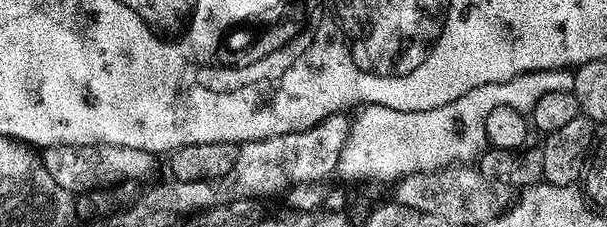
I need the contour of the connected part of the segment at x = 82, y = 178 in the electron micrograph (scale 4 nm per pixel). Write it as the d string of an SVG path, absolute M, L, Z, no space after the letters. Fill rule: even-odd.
M49 146L43 151L42 154L44 163L46 164L46 170L50 172L50 176L54 176L54 180L58 184L62 184L62 188L71 190L73 195L79 196L89 190L99 190L105 186L119 186L122 182L135 182L137 184L143 183L143 178L148 178L156 170L156 162L158 162L157 155L146 152L142 148L122 148L121 146Z

